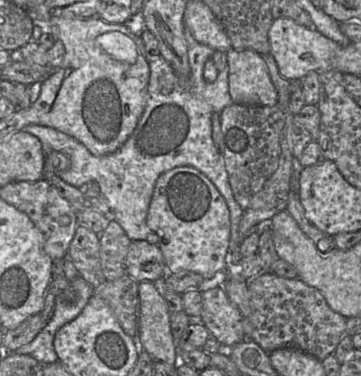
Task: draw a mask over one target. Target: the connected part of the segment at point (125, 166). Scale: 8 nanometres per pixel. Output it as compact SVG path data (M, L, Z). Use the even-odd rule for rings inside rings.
M186 27L184 35L191 68L189 78L180 79L162 56L150 61L146 106L133 133L115 152L95 156L75 138L48 126L29 124L22 130L40 140L45 156L58 151L69 157L70 168L56 173L66 183L77 188L90 181L99 184L101 194L110 207L110 218L120 224L131 241L158 244L159 238L147 226L146 218L159 176L179 166L198 169L212 181L228 205L231 223L229 262L238 261L242 258L239 250L244 238L240 235L239 223L244 211L234 198L224 158L212 137L212 115L220 114L233 103L229 93L228 68L220 70L215 81L207 82L203 77L204 64L212 58L215 50L199 43Z

